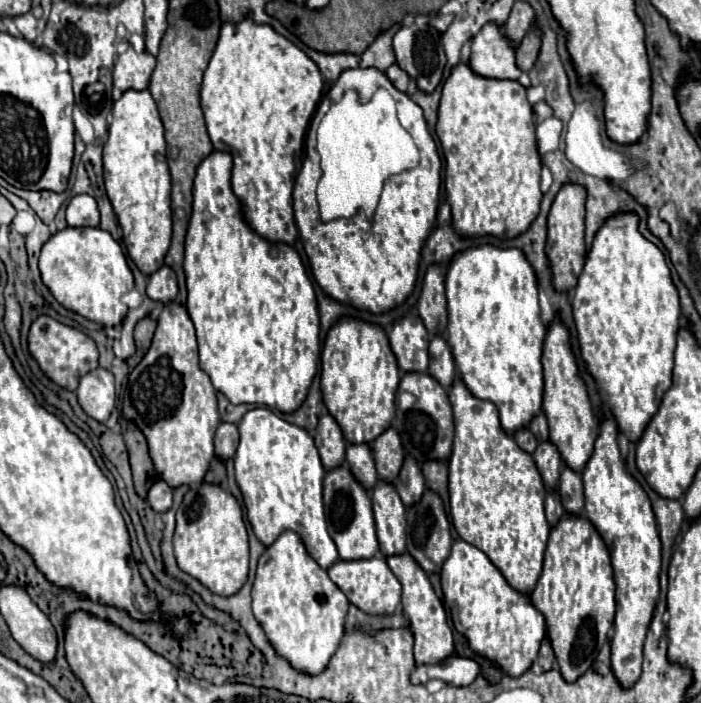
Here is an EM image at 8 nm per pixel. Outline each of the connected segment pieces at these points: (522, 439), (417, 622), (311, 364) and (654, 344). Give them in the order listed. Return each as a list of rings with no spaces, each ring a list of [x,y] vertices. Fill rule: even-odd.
[[[529,429],[517,431],[517,433],[515,433],[515,441],[517,441],[517,445],[519,445],[523,451],[527,451],[527,453],[533,453],[535,447],[537,447],[537,441],[535,441],[535,437],[533,437],[533,433],[531,433]]]
[[[409,553],[389,557],[387,565],[395,573],[397,581],[403,587],[401,607],[409,619],[409,627],[415,637],[415,663],[417,665],[433,665],[433,663],[441,663],[443,659],[451,657],[453,655],[453,635],[447,625],[447,615],[445,615],[443,603],[437,599],[425,571],[413,561],[413,557]]]
[[[213,151],[196,171],[193,183],[193,215],[189,221],[187,229],[187,239],[185,239],[185,277],[187,277],[187,313],[195,325],[197,331],[197,343],[199,343],[199,367],[211,377],[211,383],[217,391],[221,391],[233,405],[265,405],[269,409],[277,409],[279,413],[293,413],[297,411],[311,387],[311,381],[317,373],[317,363],[319,363],[319,353],[321,353],[321,341],[319,341],[319,313],[317,313],[317,301],[315,301],[315,291],[313,283],[301,263],[301,257],[291,245],[285,243],[271,243],[263,237],[259,237],[245,221],[241,213],[241,203],[231,191],[231,155],[229,153],[219,153]]]
[[[623,213],[605,221],[595,235],[573,295],[573,321],[581,359],[585,361],[587,373],[597,381],[603,405],[615,417],[619,433],[633,443],[639,441],[643,429],[649,425],[651,417],[655,417],[663,393],[671,387],[673,353],[681,317],[679,295],[671,281],[665,255],[637,231],[637,225],[639,219],[633,213]]]

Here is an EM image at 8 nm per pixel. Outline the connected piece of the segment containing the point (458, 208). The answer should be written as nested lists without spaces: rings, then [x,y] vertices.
[[[459,63],[443,83],[437,137],[445,155],[445,201],[451,205],[453,229],[461,237],[493,235],[513,239],[535,221],[541,203],[541,157],[535,143],[535,115],[517,81],[485,79],[475,75],[467,63]]]

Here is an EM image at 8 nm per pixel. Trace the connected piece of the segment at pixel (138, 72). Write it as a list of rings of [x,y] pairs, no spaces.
[[[127,47],[121,55],[117,55],[115,67],[113,67],[113,85],[119,91],[135,89],[143,91],[149,85],[149,77],[155,69],[155,57],[145,53],[135,53],[131,47]]]

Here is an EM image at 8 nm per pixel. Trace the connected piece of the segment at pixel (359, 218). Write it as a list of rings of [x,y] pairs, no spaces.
[[[347,69],[341,73],[341,77],[331,85],[327,93],[327,103],[333,105],[343,97],[347,89],[355,89],[359,93],[359,101],[369,101],[371,93],[375,89],[387,89],[391,97],[397,101],[397,113],[401,125],[411,133],[415,139],[419,151],[421,151],[421,163],[419,167],[405,171],[403,175],[397,175],[387,179],[379,207],[375,211],[373,221],[365,217],[363,211],[359,211],[351,219],[335,219],[329,223],[321,221],[319,205],[315,199],[315,187],[321,177],[319,167],[319,153],[315,143],[315,131],[317,123],[321,119],[321,107],[315,113],[309,135],[307,135],[307,157],[303,161],[303,167],[295,179],[293,189],[293,209],[295,209],[295,225],[299,229],[305,253],[309,257],[311,273],[317,281],[317,285],[329,295],[331,299],[339,303],[353,305],[355,309],[369,311],[369,313],[387,313],[393,307],[399,307],[415,289],[417,273],[419,273],[419,259],[425,239],[429,237],[433,225],[435,225],[435,213],[437,213],[437,201],[439,201],[439,185],[441,185],[441,159],[435,147],[433,137],[427,131],[427,123],[423,119],[423,111],[419,105],[415,105],[409,95],[397,91],[391,81],[385,77],[385,73],[377,69]]]

